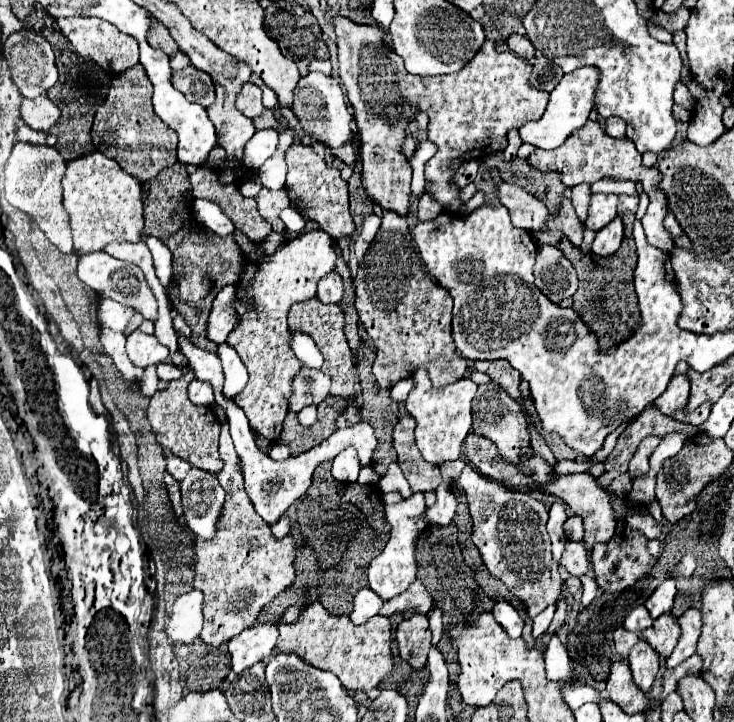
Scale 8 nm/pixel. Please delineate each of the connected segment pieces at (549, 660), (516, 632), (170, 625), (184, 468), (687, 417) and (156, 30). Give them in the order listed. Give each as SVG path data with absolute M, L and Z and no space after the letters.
M551 634L549 640L543 640L545 636L533 638L535 644L539 648L543 648L543 656L545 656L545 666L547 666L547 676L549 680L565 680L565 676L569 676L569 656L565 646L559 642L557 634Z
M499 600L493 608L493 616L497 622L501 622L501 626L505 628L505 632L511 638L519 638L523 632L523 620L517 614L517 610L507 602L507 600Z
M191 590L179 596L167 618L165 632L175 642L195 642L203 628L203 592Z
M167 456L167 470L171 472L171 476L173 476L175 480L181 482L181 480L187 476L189 468L193 468L189 462L185 462L185 460L177 458L177 456Z
M705 402L699 408L697 408L695 412L692 412L691 414L687 414L686 412L683 412L683 410L681 410L681 412L677 412L677 414L673 416L673 419L679 420L679 422L683 423L700 425L708 419L711 408L711 402Z
M161 22L153 24L153 32L149 32L149 44L153 48L161 48L167 56L175 56L179 52L177 42L171 38L169 30Z

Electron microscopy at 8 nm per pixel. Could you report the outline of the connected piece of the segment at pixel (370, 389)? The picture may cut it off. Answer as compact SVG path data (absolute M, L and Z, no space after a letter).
M361 346L359 352L357 352L357 376L359 376L359 382L361 382L361 388L363 388L363 406L361 406L361 418L363 422L371 424L375 428L375 434L377 434L377 448L373 452L373 460L371 460L371 466L377 470L377 472L387 472L387 466L391 462L397 462L397 452L393 448L393 426L399 422L399 406L389 398L389 390L385 388L377 388L377 382L375 382L375 376L371 374L371 366L375 362L375 352L369 348L369 346Z

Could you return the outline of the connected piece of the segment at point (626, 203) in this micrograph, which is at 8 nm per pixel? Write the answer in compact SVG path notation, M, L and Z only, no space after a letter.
M619 196L619 218L625 224L623 244L615 254L609 256L595 256L593 252L583 252L579 246L571 244L565 236L559 242L563 254L573 262L579 274L579 288L573 294L573 310L579 318L587 324L587 328L597 336L597 344L601 350L609 350L625 342L637 324L641 324L641 312L637 302L637 292L633 286L633 270L637 264L637 248L633 240L633 220L637 210L639 198L633 196Z

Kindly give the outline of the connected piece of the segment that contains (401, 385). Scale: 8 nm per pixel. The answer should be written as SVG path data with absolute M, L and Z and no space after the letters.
M412 377L399 381L391 388L391 398L393 398L395 402L405 402L405 398L409 396L409 392L413 390L413 384Z

